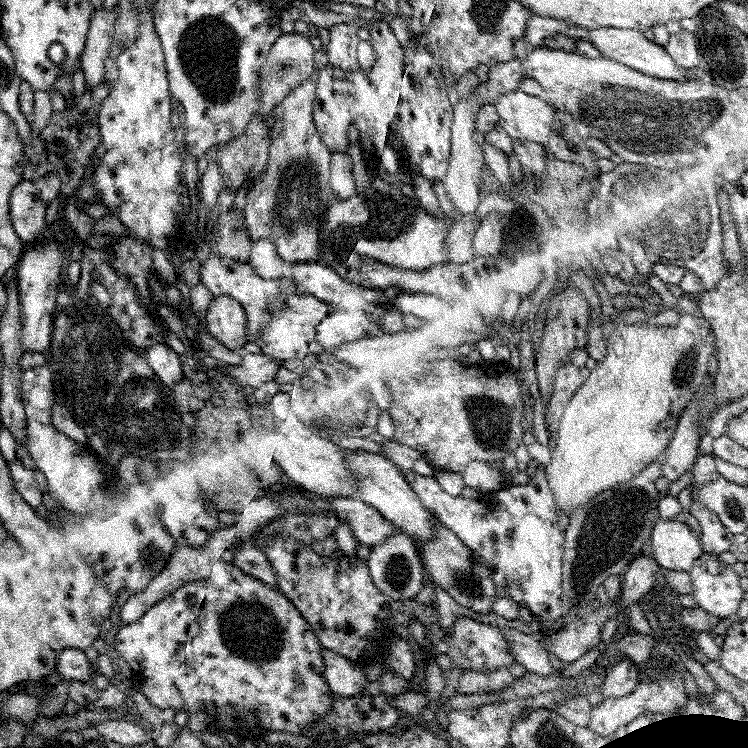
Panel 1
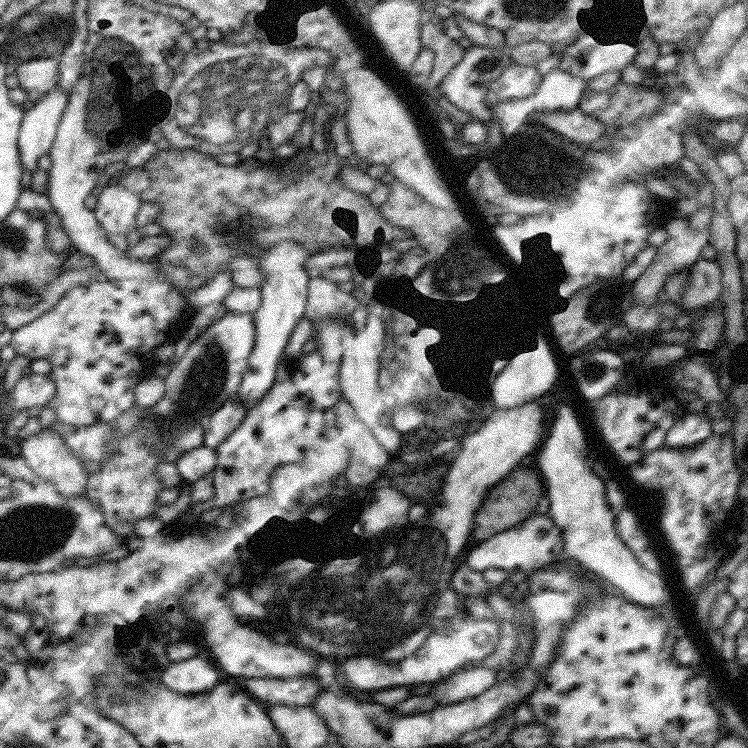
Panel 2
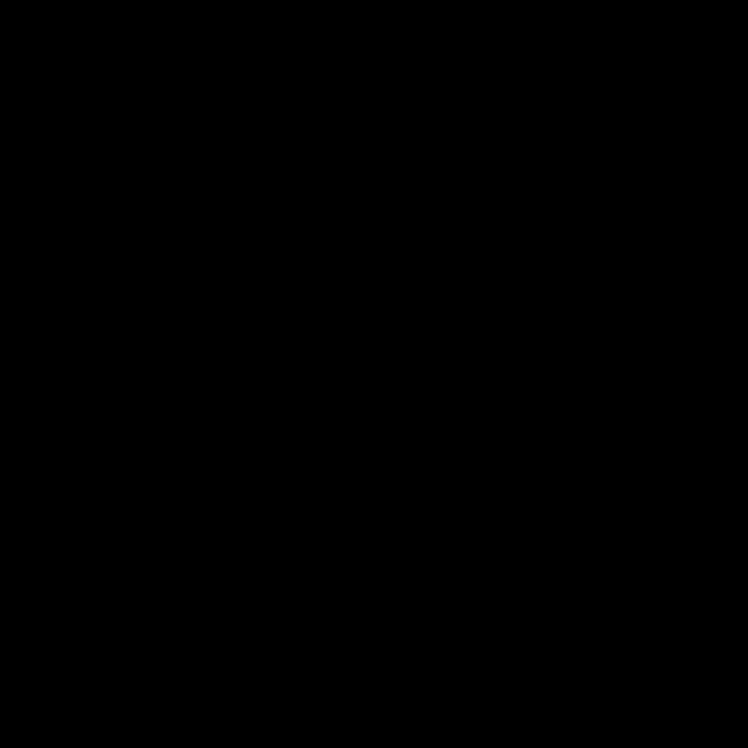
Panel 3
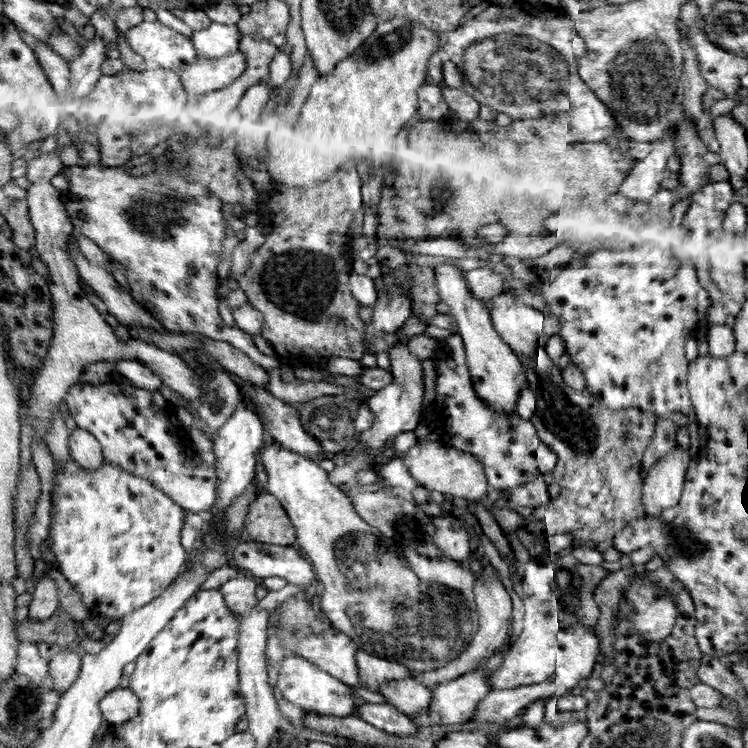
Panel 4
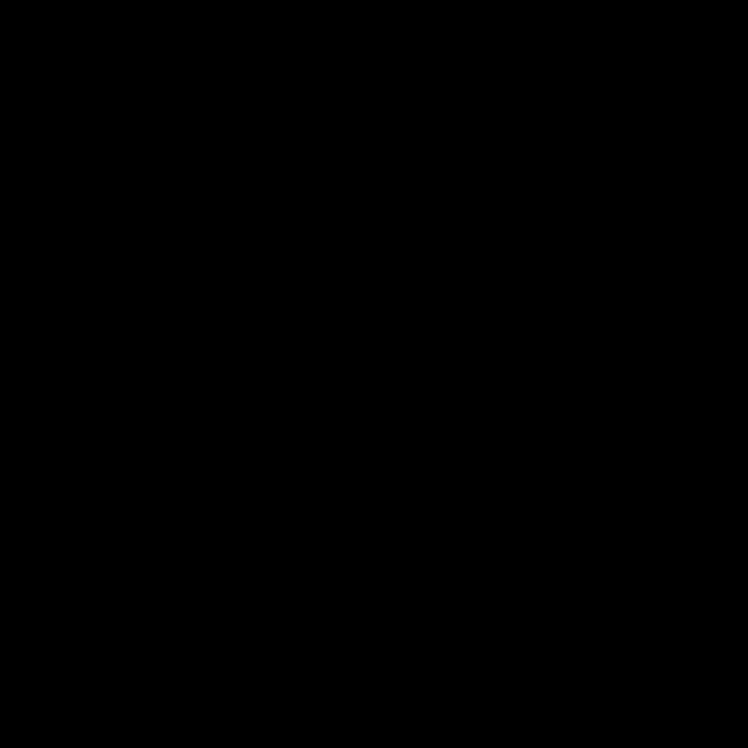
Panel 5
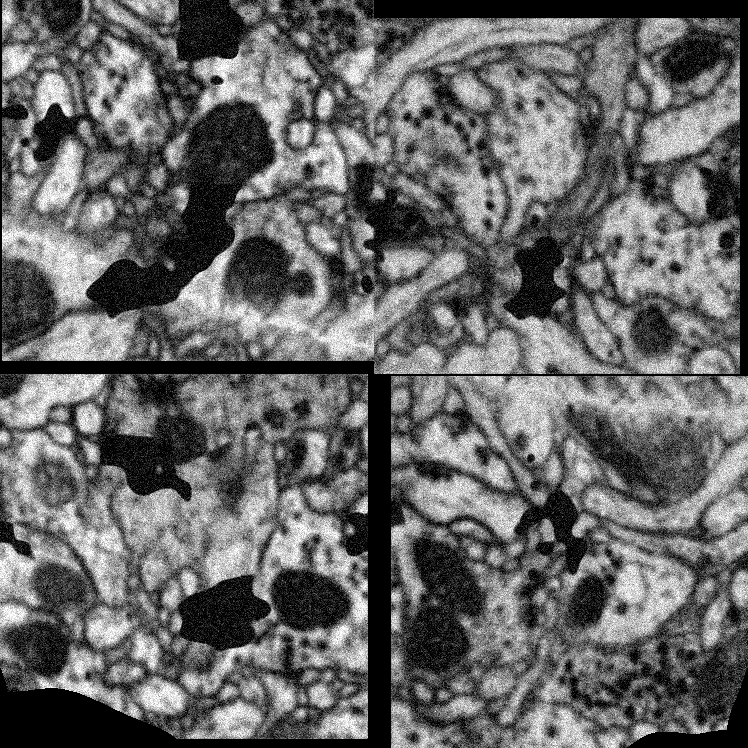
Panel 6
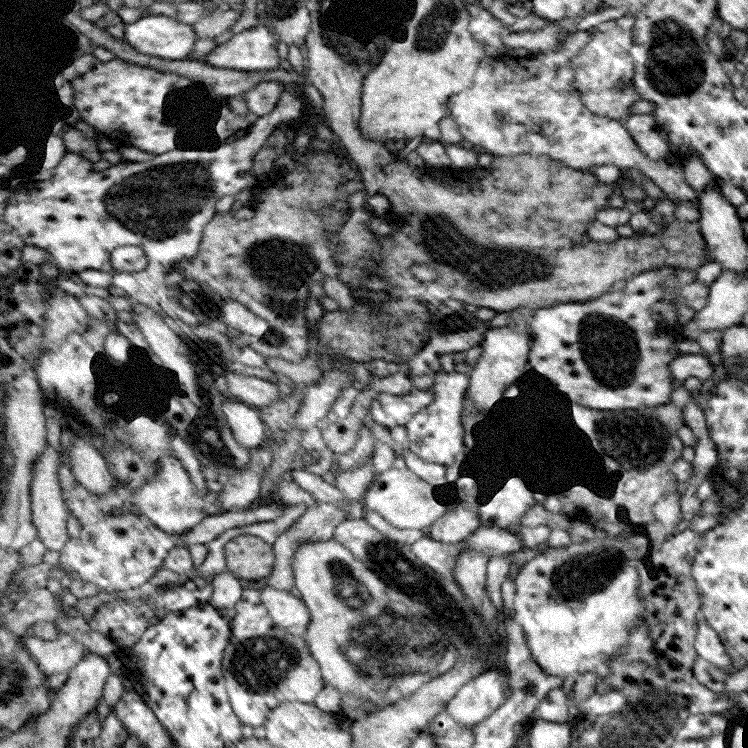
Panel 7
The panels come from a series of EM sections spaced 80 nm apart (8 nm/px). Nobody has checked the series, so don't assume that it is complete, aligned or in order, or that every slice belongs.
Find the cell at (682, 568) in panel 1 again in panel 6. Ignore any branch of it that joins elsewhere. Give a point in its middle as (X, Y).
(61, 184)

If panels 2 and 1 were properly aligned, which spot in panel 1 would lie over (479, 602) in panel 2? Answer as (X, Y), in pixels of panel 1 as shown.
(108, 485)

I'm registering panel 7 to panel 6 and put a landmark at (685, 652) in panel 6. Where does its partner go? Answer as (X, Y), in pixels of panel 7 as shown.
(620, 680)

